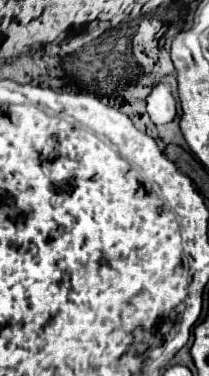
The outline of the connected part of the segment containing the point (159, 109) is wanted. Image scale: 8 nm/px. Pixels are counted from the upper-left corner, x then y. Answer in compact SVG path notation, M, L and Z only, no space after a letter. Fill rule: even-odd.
M163 82L155 84L149 96L145 98L147 102L147 114L155 124L165 124L173 120L175 116L175 98L171 94L171 88Z

